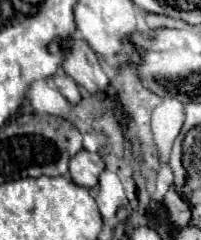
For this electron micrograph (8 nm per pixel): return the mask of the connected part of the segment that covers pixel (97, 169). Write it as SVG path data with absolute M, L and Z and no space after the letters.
M80 150L70 160L70 176L76 184L80 184L84 188L96 186L102 170L104 170L104 160L98 154L92 154L88 150Z

